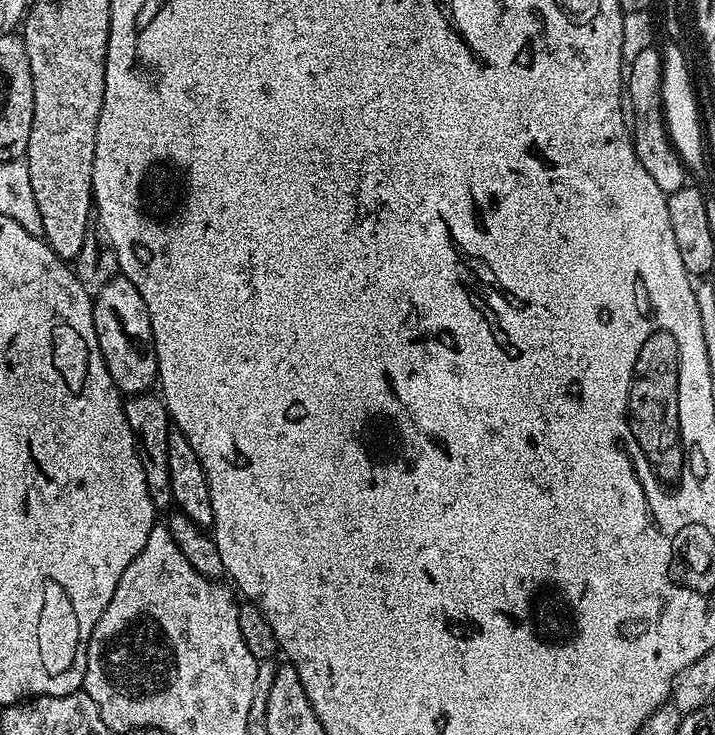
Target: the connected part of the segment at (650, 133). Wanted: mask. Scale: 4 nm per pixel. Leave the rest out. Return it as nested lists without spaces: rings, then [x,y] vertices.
[[[650,47],[626,68],[626,91],[634,102],[635,125],[632,129],[632,145],[636,151],[638,162],[646,169],[646,174],[654,178],[658,190],[664,193],[682,190],[689,183],[688,172],[680,153],[672,144],[668,134],[668,123],[664,117],[664,61],[661,53]]]

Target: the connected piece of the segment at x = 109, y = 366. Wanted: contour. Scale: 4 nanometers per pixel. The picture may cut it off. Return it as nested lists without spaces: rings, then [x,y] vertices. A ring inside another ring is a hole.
[[[117,274],[110,282],[106,282],[106,286],[102,286],[100,293],[93,299],[92,317],[96,327],[98,346],[106,362],[106,370],[110,370],[110,378],[116,383],[117,390],[128,396],[137,396],[140,392],[149,391],[158,380],[156,375],[158,362],[152,341],[150,314],[146,310],[146,302],[142,302],[142,294],[138,294],[138,286],[134,286],[134,282],[130,282],[125,276]]]

